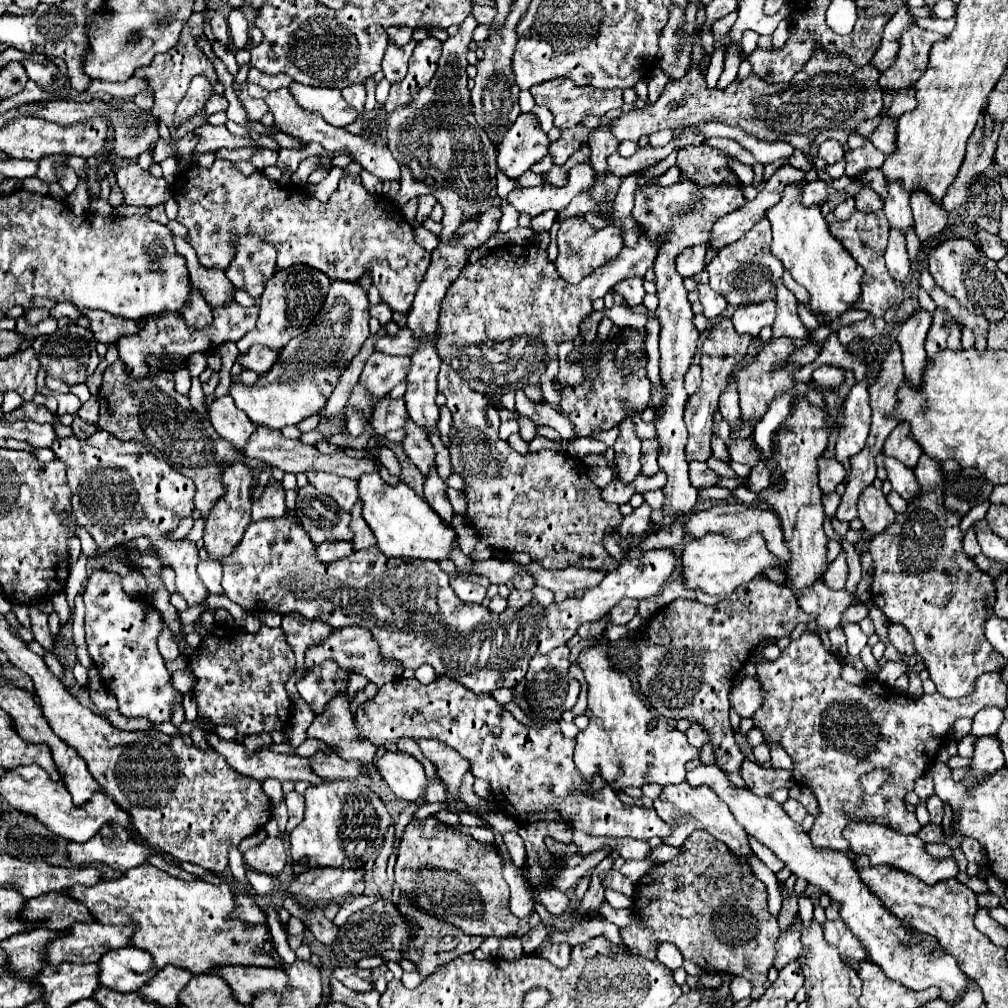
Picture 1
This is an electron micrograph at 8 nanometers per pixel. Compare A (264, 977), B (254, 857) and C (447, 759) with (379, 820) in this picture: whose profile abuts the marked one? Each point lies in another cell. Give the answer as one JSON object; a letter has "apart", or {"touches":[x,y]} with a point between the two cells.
{"A":"apart","B":{"touches":[287,849]},"C":"apart"}

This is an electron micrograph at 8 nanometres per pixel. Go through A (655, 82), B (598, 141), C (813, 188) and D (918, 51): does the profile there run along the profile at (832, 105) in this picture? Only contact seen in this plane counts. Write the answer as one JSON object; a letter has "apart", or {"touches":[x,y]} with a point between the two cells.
{"A":{"touches":[661,92]},"B":{"touches":[614,134]},"C":"apart","D":{"touches":[879,82]}}

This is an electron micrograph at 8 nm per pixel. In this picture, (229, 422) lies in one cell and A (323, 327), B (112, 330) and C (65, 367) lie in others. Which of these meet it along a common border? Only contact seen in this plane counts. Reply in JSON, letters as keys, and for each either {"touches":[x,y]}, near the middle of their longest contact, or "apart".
{"A":{"touches":[241,410]},"B":"apart","C":"apart"}

